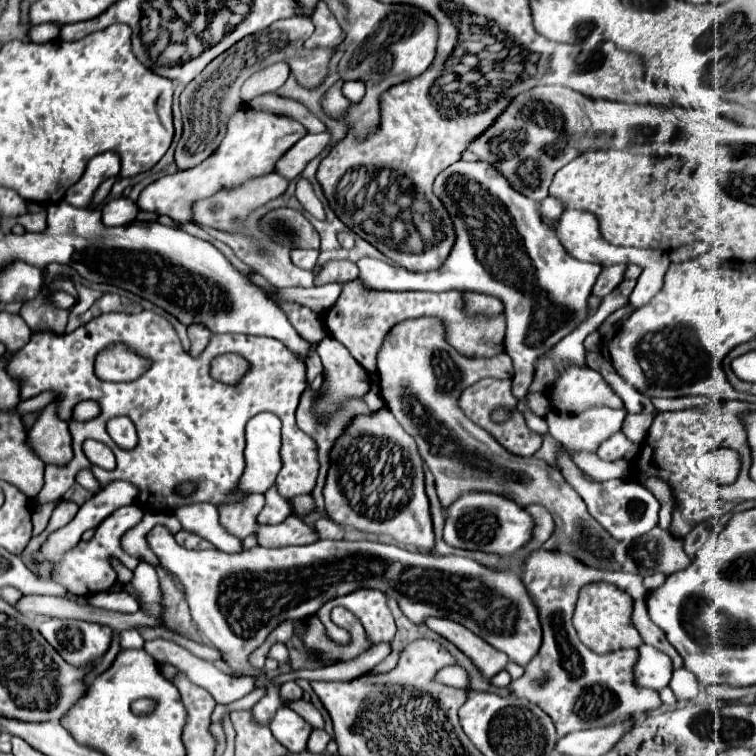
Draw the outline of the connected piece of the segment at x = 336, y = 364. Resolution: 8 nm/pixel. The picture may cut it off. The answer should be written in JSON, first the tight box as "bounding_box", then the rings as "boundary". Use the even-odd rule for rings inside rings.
{"bounding_box":[314,336,370,419],"boundary":[[[326,336],[318,345],[318,355],[324,365],[324,383],[314,403],[314,413],[322,419],[332,415],[342,403],[350,399],[364,399],[370,389],[370,375],[350,355],[350,351],[331,336]],[[340,393],[340,395],[338,395]]]}

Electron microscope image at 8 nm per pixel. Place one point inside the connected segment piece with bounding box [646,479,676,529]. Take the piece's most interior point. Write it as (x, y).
(662, 492)

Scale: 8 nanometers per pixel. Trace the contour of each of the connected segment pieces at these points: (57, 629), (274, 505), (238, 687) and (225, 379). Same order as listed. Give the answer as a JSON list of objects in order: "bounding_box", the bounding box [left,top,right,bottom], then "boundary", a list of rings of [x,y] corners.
[{"bounding_box":[40,619,112,665],"boundary":[[[48,619],[40,625],[46,641],[72,665],[92,663],[110,647],[112,629],[88,621]]]},{"bounding_box":[258,485,290,523],"boundary":[[[276,485],[266,491],[266,505],[258,517],[262,523],[282,523],[290,515],[290,503],[278,493]]]},{"bounding_box":[144,638,254,705],"boundary":[[[164,638],[144,640],[144,649],[146,649],[158,663],[172,663],[176,669],[180,669],[182,673],[186,673],[186,677],[188,677],[192,683],[196,683],[196,685],[204,687],[206,691],[210,691],[212,697],[214,697],[214,701],[216,701],[218,705],[230,705],[232,701],[248,695],[248,693],[254,689],[254,681],[250,681],[250,679],[240,679],[240,681],[238,681],[238,679],[232,679],[232,677],[230,677],[232,671],[222,659],[214,662],[201,659],[174,641]]]},{"bounding_box":[212,355,250,383],"boundary":[[[220,355],[212,361],[212,377],[216,381],[222,381],[222,383],[236,383],[250,367],[246,365],[246,361],[240,357],[240,355]]]}]

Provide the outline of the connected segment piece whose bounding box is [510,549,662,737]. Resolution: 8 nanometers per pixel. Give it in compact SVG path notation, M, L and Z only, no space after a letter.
M538 549L524 561L520 579L540 611L544 641L538 655L526 667L526 673L512 681L510 689L512 695L540 705L554 721L558 737L564 737L572 731L610 725L620 717L644 713L662 705L658 691L636 685L634 665L638 661L638 649L620 649L606 655L596 655L580 643L576 629L572 627L572 613L576 607L578 591L584 585L594 581L608 581L624 589L634 599L644 599L648 593L642 583L644 577L626 571L600 571L586 567L570 555Z

